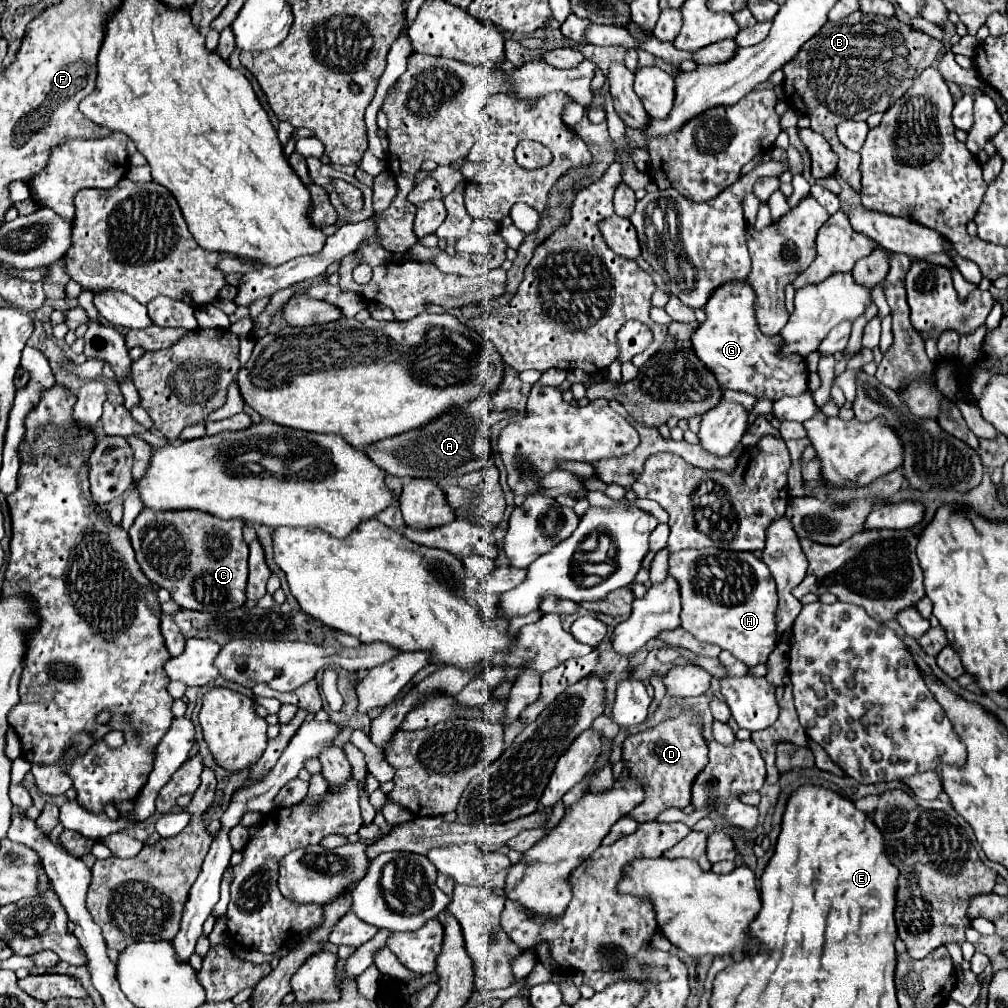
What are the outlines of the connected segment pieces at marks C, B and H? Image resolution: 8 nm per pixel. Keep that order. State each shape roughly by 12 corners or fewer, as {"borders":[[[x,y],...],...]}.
{"borders":[[[135,518],[145,576],[179,606],[245,604],[243,520]],[[895,16],[827,22],[783,66],[787,104],[861,192],[845,110],[889,110],[945,52]],[[679,550],[681,628],[747,666],[775,648],[777,590],[753,552]]]}

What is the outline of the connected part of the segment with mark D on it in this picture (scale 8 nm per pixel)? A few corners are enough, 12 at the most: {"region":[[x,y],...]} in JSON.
{"region":[[683,714],[623,744],[643,802],[627,818],[647,822],[691,804],[707,764],[701,722]]}

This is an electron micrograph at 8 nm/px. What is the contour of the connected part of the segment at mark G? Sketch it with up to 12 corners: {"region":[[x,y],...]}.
{"region":[[747,280],[715,288],[691,334],[721,388],[807,390],[801,356],[759,332]]}

